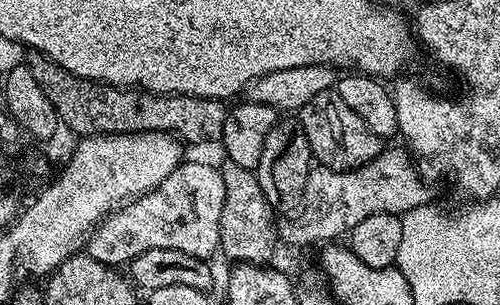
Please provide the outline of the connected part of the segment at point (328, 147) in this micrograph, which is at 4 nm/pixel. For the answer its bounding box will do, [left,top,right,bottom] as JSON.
[297,90,384,170]

